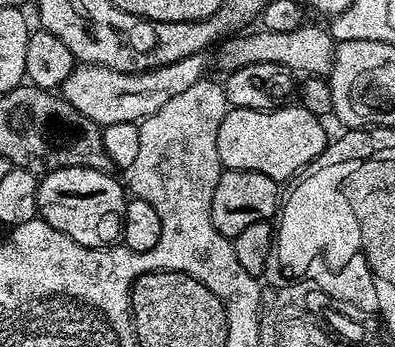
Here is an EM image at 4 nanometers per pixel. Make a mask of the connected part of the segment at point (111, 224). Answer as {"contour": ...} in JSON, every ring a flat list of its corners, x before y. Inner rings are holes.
{"contour":[[87,167,56,169,41,176,38,184,38,215,52,229,60,229,72,241,85,247,105,249,122,233,122,216,126,213,127,192,108,171]]}

